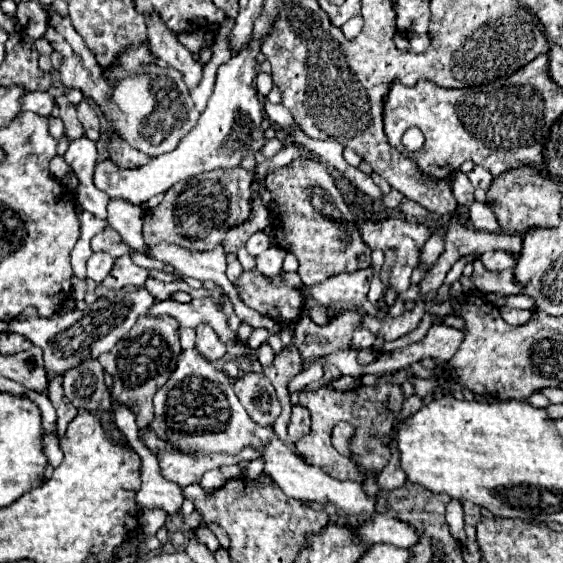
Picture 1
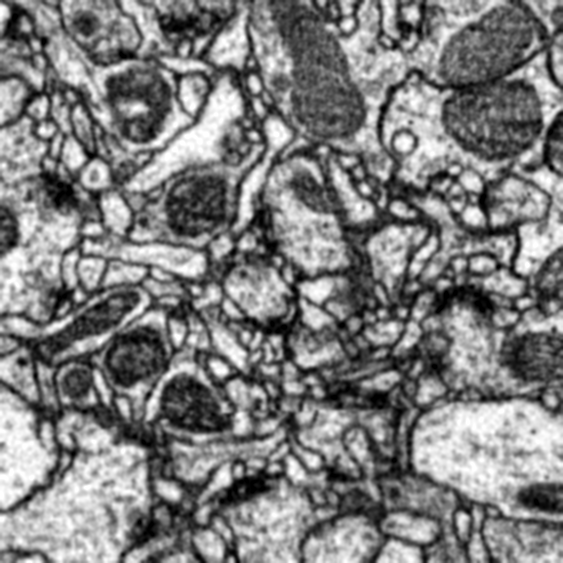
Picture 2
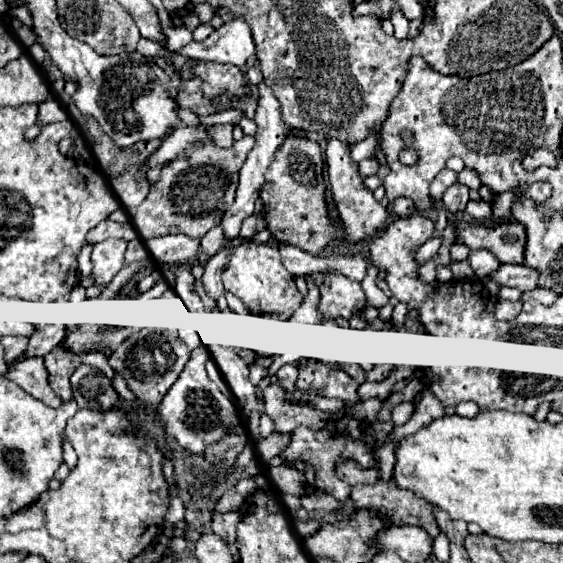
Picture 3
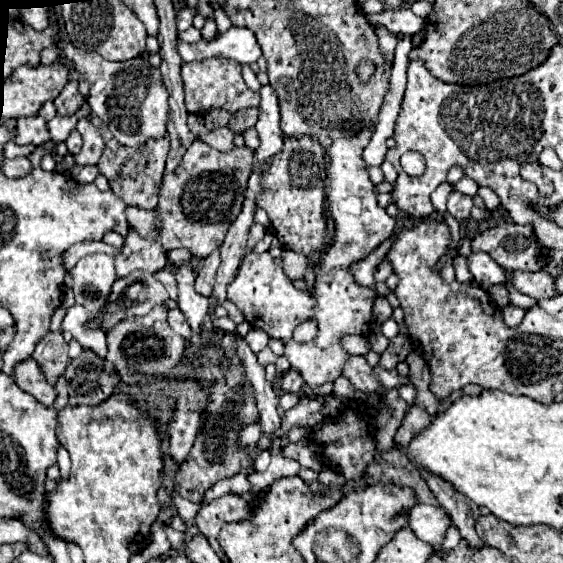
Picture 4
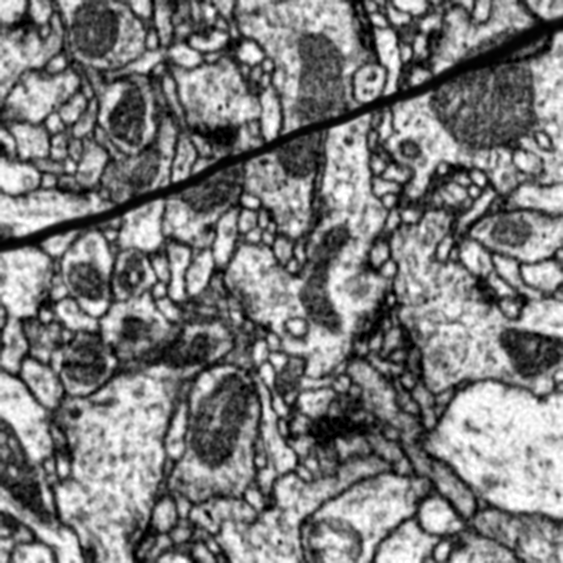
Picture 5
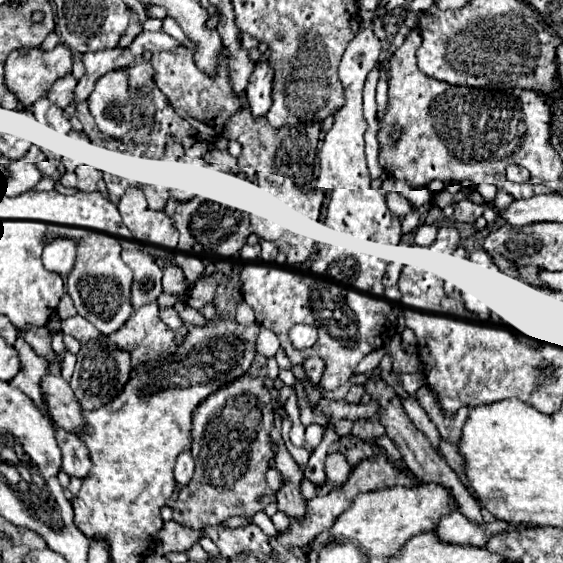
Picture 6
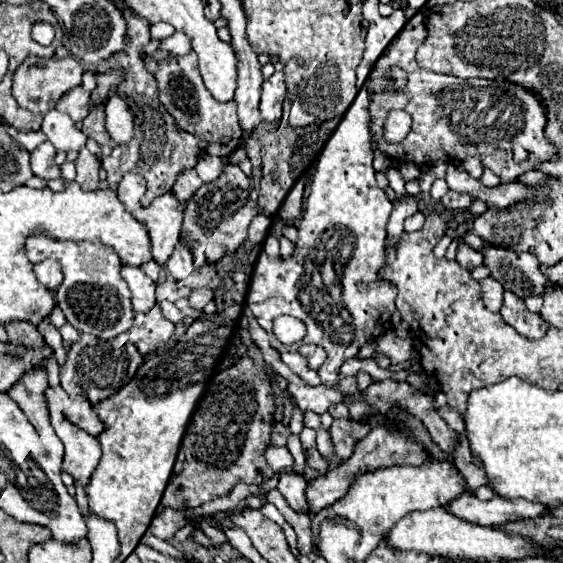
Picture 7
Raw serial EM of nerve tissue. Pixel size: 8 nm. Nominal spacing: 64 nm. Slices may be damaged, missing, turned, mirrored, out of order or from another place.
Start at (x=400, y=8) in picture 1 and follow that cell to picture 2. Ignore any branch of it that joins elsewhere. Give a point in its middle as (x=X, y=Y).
(x=411, y=15)

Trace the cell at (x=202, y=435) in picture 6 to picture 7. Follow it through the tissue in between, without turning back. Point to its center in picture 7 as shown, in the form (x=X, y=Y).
(x=230, y=422)

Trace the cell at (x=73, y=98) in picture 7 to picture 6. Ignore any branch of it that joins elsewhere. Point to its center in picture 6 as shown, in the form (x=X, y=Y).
(x=64, y=91)

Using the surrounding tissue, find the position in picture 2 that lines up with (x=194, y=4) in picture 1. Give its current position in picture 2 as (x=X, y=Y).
(x=186, y=5)

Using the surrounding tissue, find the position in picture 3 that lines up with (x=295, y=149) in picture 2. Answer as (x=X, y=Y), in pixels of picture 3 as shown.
(x=298, y=140)

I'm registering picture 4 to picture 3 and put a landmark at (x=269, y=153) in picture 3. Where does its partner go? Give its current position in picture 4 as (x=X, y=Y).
(x=275, y=161)

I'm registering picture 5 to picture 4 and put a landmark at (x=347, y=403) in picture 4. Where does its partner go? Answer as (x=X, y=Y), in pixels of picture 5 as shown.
(x=345, y=396)

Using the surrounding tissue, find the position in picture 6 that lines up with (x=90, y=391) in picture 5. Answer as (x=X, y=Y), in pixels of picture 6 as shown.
(x=101, y=405)

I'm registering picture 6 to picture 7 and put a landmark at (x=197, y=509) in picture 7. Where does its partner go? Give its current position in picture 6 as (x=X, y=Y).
(x=203, y=531)

